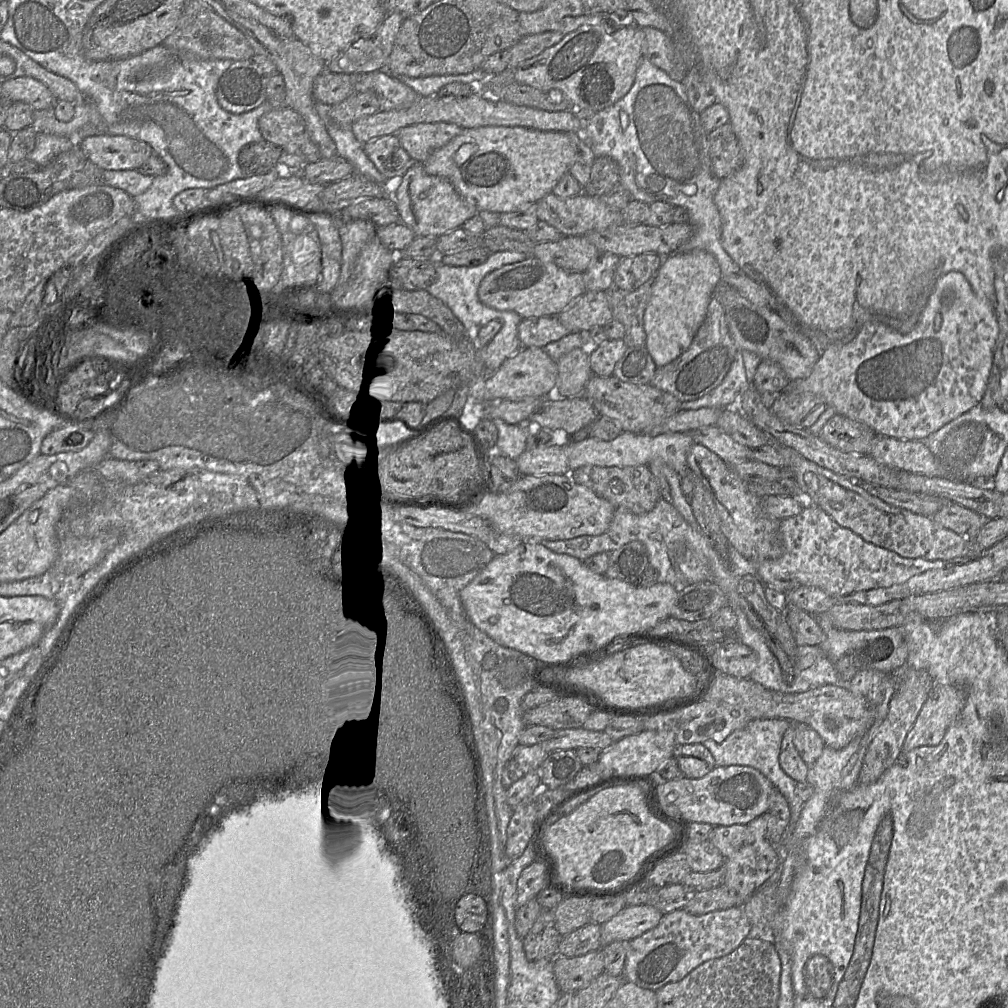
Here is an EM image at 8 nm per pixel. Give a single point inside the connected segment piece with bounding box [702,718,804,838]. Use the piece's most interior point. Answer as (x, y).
(757, 744)

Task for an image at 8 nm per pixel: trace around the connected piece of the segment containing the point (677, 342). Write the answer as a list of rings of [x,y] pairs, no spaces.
[[[703,250],[667,255],[655,274],[651,297],[644,312],[646,349],[657,367],[663,367],[691,345],[704,322],[709,303],[722,280],[716,258]]]

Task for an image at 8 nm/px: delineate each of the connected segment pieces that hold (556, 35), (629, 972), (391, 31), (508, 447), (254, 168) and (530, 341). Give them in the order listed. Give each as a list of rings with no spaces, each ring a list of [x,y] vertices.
[[[546,31],[523,36],[515,45],[509,48],[509,69],[515,70],[520,63],[557,44],[565,35],[557,31]]]
[[[742,906],[704,915],[692,915],[684,909],[664,914],[655,928],[628,942],[623,979],[657,991],[669,983],[680,981],[702,963],[730,954],[750,931],[751,923]]]
[[[400,13],[388,14],[374,34],[358,40],[327,62],[327,70],[344,74],[385,70],[404,20]]]
[[[500,418],[493,422],[498,429],[496,452],[516,460],[527,449],[527,438],[534,426],[529,422],[509,424]]]
[[[265,140],[251,142],[241,148],[237,161],[239,166],[252,175],[266,174],[277,168],[283,150]]]
[[[557,316],[524,318],[518,326],[518,337],[522,347],[544,348],[550,342],[557,341],[569,333]]]

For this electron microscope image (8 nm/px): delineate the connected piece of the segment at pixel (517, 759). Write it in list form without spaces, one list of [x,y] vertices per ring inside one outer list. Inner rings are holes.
[[[519,744],[504,766],[502,773],[504,787],[508,789],[528,772],[538,770],[547,755],[541,744],[531,746]]]

